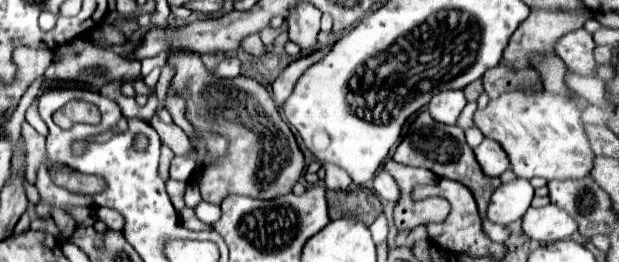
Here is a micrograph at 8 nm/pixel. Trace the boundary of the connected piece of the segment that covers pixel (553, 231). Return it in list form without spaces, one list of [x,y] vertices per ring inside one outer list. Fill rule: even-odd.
[[[554,204],[532,208],[522,218],[522,232],[538,242],[556,242],[576,232],[574,218]]]

